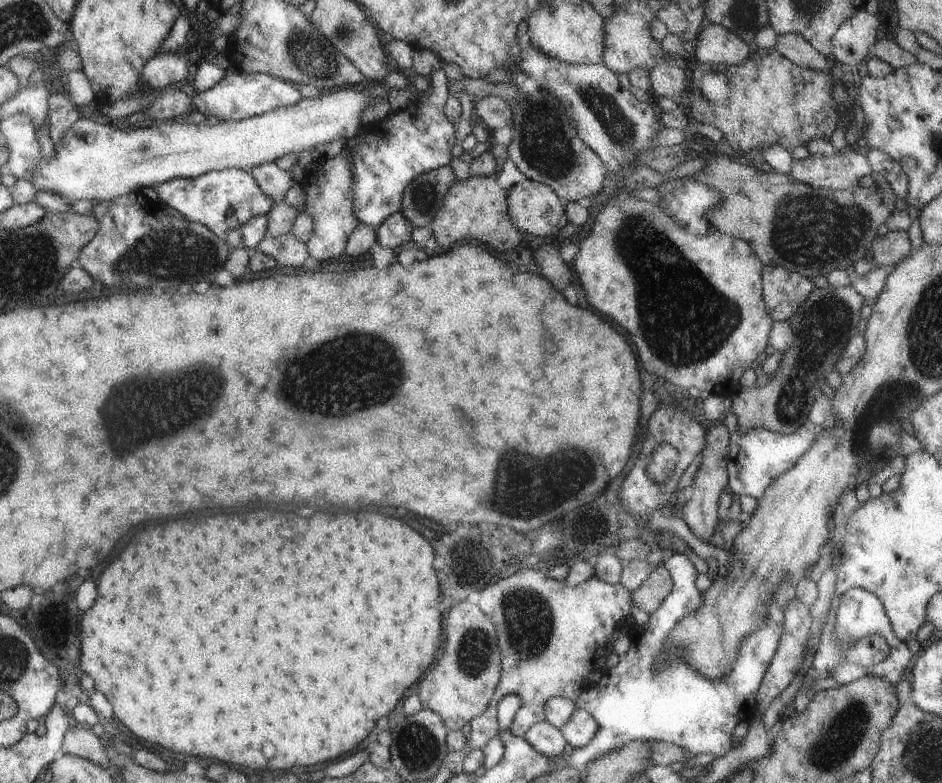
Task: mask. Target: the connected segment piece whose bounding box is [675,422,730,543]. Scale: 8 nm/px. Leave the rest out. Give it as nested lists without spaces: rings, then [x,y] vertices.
[[[721,422],[707,425],[705,433],[705,446],[699,454],[701,463],[693,482],[691,482],[691,498],[687,500],[683,507],[676,507],[675,512],[699,541],[705,542],[711,537],[714,527],[718,521],[718,499],[719,494],[726,490],[726,462],[725,455],[728,449],[727,428]]]

